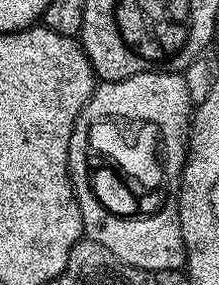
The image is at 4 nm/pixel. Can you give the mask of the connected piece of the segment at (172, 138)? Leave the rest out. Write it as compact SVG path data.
M142 72L124 80L108 80L96 87L95 93L83 108L83 112L75 123L75 136L85 133L89 122L97 122L99 118L145 118L157 130L165 134L165 150L175 158L184 159L187 150L189 125L193 115L193 105L186 78L178 72Z

